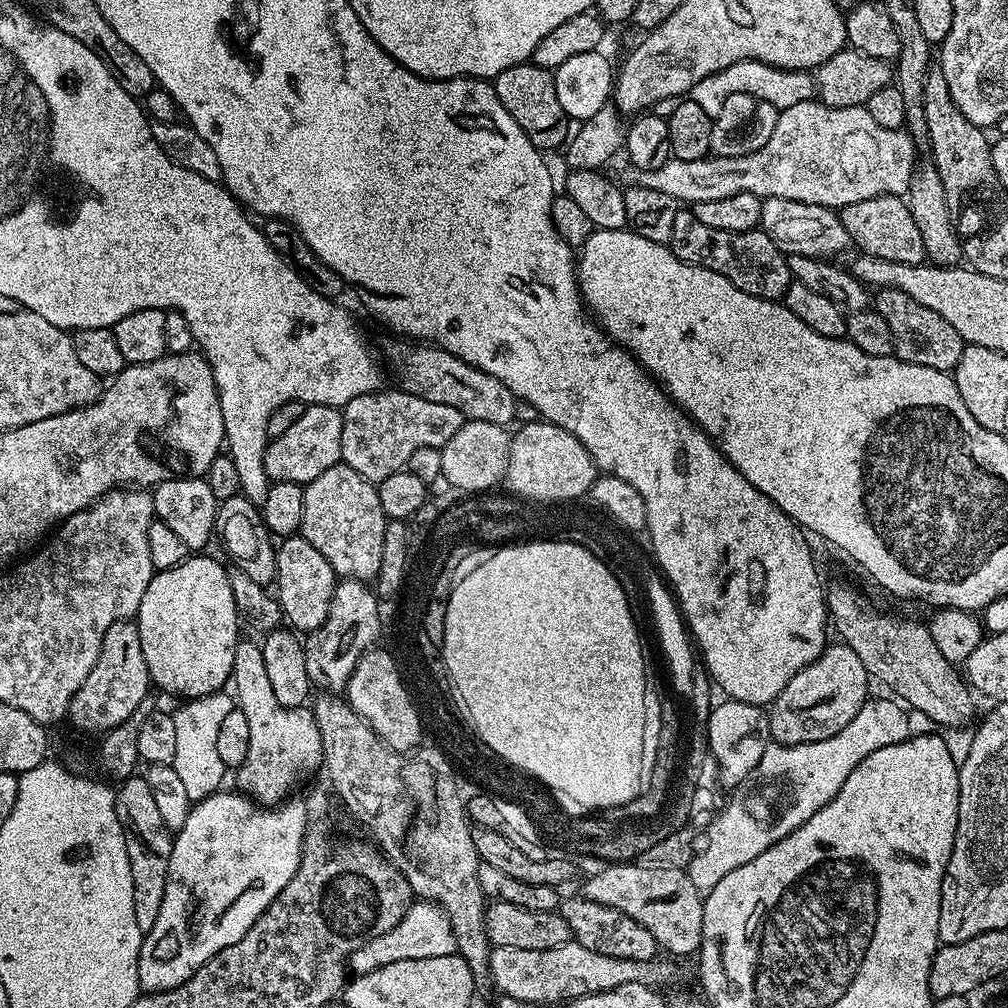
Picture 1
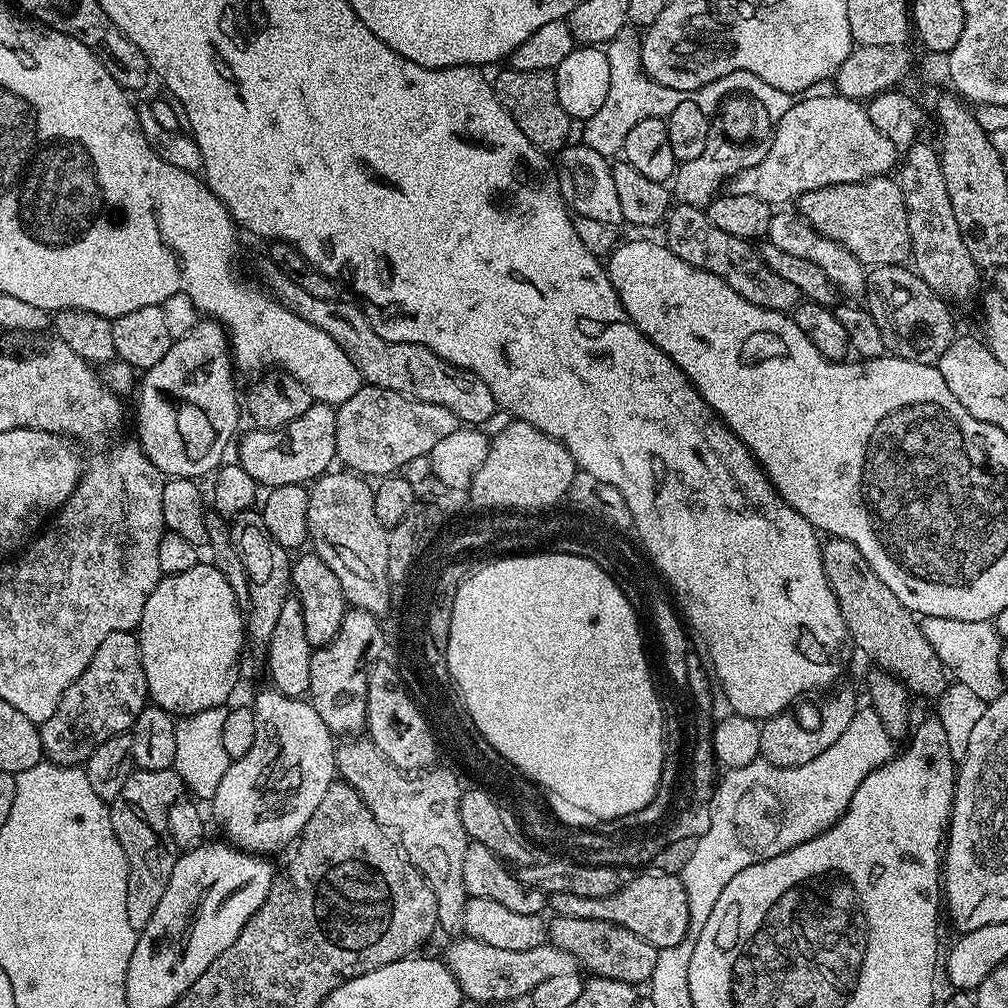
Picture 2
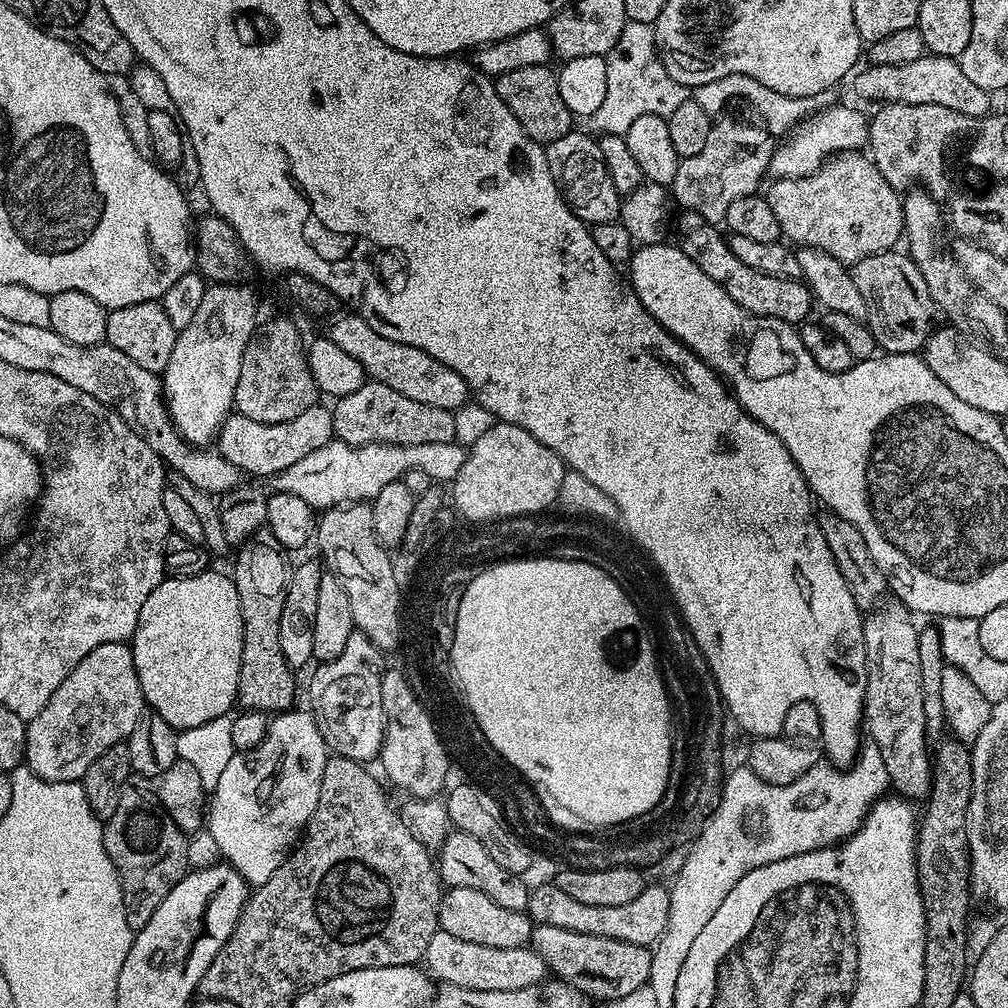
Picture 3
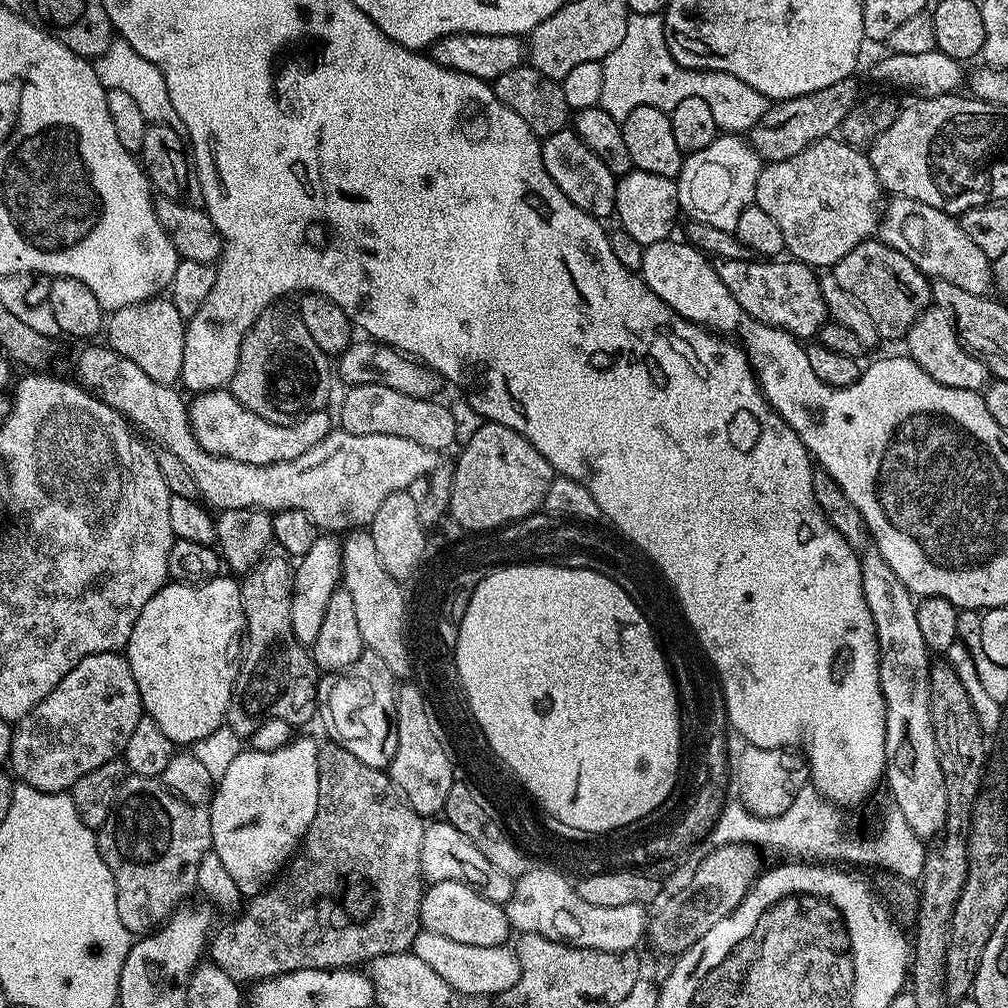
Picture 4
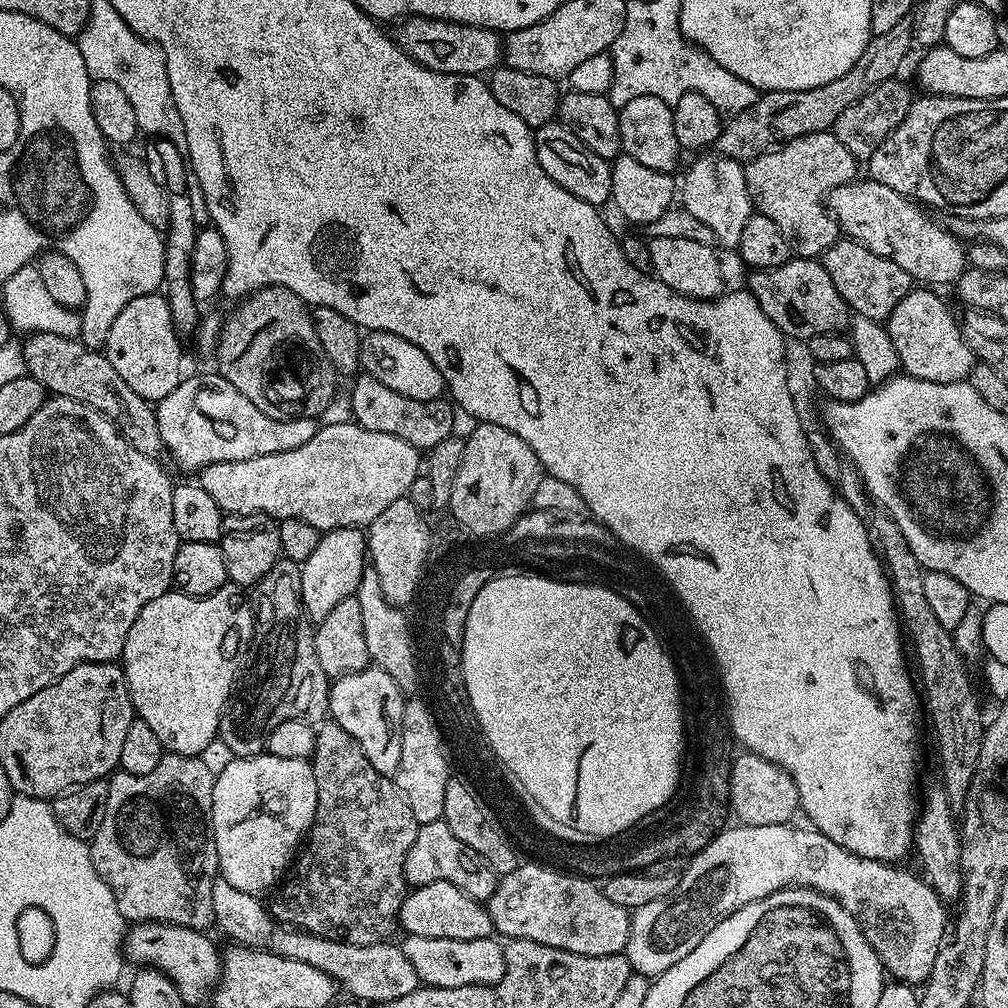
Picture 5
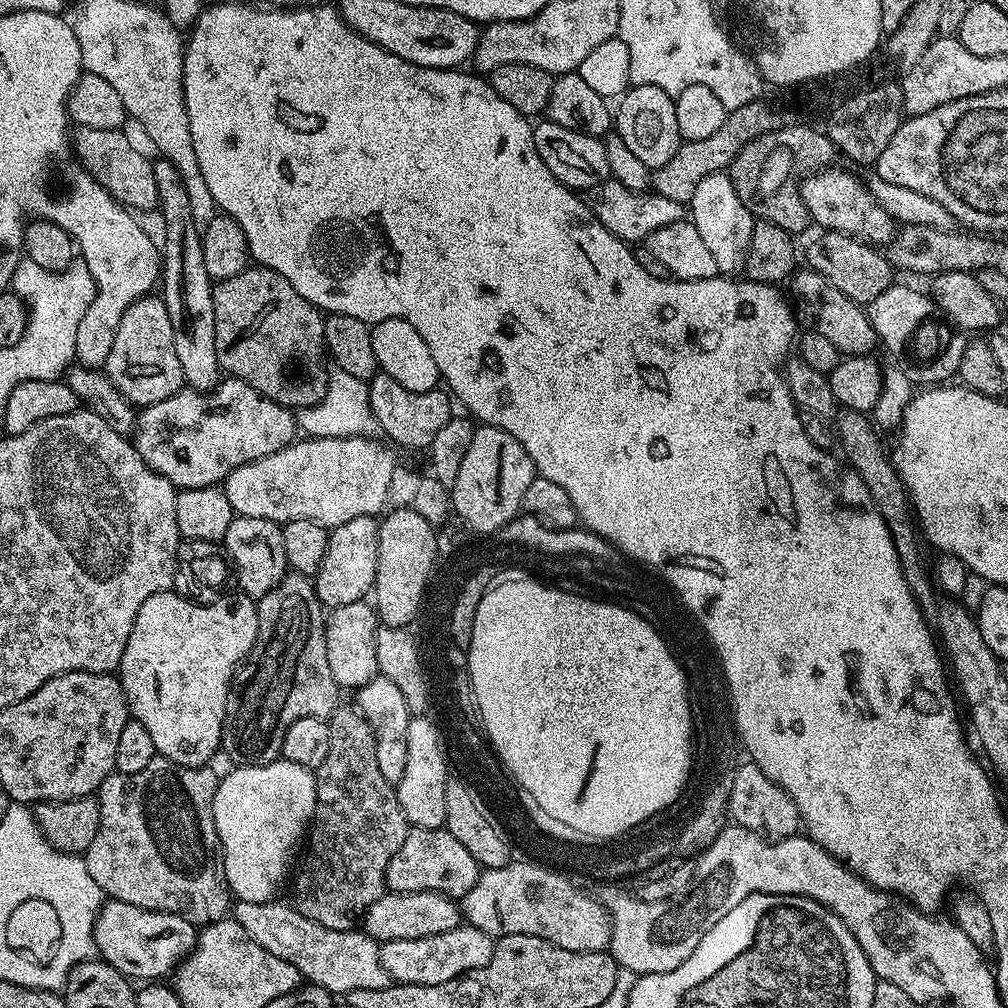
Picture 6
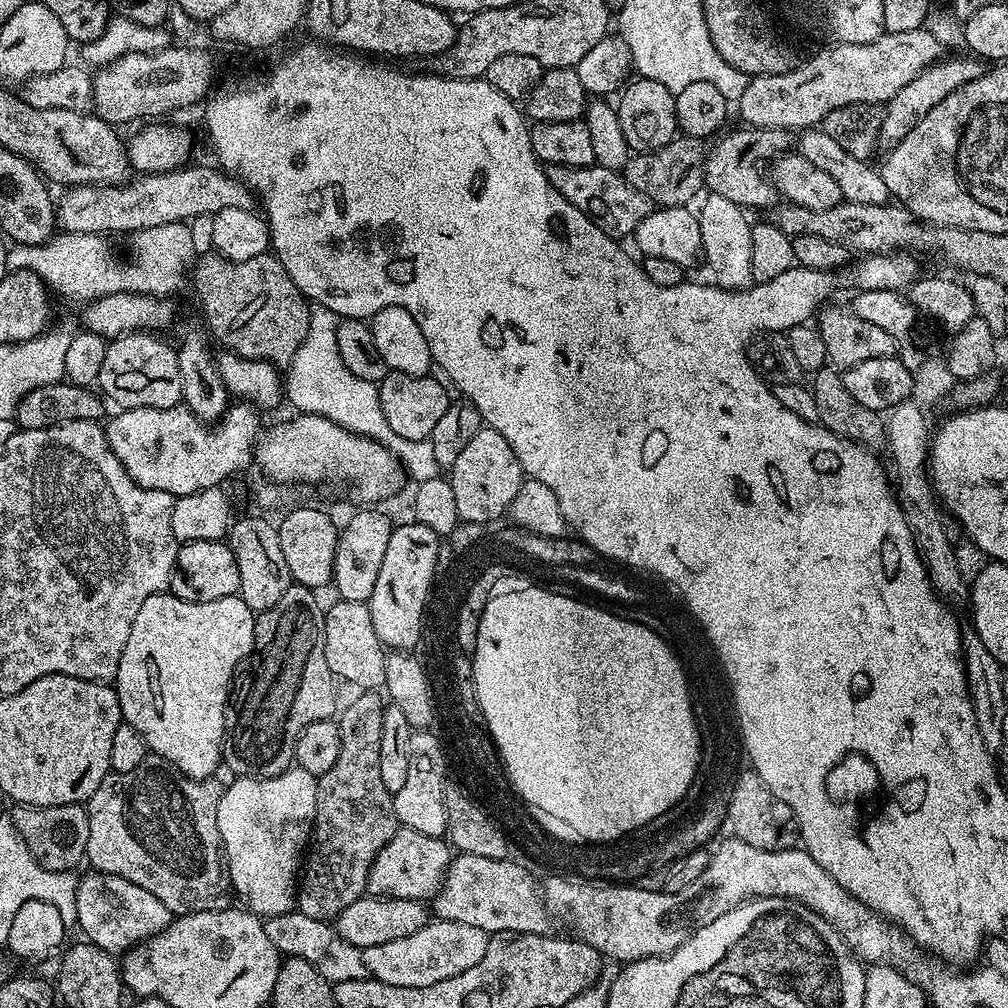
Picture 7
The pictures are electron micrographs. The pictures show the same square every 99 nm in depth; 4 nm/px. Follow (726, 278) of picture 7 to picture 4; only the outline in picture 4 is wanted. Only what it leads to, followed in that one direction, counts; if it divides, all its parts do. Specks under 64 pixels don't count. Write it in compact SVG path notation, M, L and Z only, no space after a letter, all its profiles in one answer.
M736 134L717 135L706 150L687 153L680 175L675 177L683 215L698 224L735 232L742 210L753 207L761 167L760 155L752 149L751 143Z

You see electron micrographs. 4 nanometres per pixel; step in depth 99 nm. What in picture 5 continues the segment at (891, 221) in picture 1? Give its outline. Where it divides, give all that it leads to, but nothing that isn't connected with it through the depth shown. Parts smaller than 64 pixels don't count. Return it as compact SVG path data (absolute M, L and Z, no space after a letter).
M829 130L794 138L762 153L758 158L747 161L744 164L744 177L753 209L759 215L770 218L770 222L774 222L774 226L782 230L782 238L786 238L793 253L800 258L820 258L823 257L825 250L842 236L840 227L836 225L836 219L826 207L827 194L830 190L857 179L856 168L858 161L854 154L850 154L850 150L846 150L846 146L842 146L842 142L838 142L836 135Z

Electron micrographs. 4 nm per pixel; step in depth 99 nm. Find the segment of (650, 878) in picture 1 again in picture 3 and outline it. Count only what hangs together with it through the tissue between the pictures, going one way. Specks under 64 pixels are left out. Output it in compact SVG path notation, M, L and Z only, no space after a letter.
M548 882L531 889L526 911L536 924L562 926L562 930L578 930L578 934L596 934L598 938L651 946L664 933L670 918L669 889L656 887L660 886L645 886L634 902L626 902L622 906L582 906L582 902L558 890L555 883Z

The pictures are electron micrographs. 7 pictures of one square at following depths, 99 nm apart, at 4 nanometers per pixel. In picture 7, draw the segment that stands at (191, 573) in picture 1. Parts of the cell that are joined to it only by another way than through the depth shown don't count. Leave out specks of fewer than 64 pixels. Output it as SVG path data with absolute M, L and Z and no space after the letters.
M157 594L146 598L146 602L142 602L142 610L138 610L138 618L134 618L134 622L130 626L130 638L126 638L126 650L122 650L122 662L118 666L118 674L114 681L123 723L134 726L134 730L138 730L138 734L142 734L142 738L148 743L149 753L170 762L183 776L188 776L191 780L207 780L215 777L216 767L222 762L226 709L230 704L230 689L233 687L234 677L237 675L236 667L239 664L241 667L252 655L256 618L257 613L252 612L250 606L246 606L246 602L240 600L239 595L218 598L210 602L190 602L171 594Z

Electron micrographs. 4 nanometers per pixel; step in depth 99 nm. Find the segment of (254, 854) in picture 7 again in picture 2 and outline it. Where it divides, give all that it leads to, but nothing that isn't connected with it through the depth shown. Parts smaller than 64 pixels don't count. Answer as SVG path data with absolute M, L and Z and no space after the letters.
M265 686L257 694L256 701L251 701L250 707L254 714L254 746L250 746L249 752L242 754L242 758L229 763L218 790L214 790L210 808L221 830L228 835L225 836L227 843L242 852L269 854L286 847L288 843L289 847L299 837L314 810L318 810L326 790L330 790L337 779L337 741L312 703L277 692L271 686Z

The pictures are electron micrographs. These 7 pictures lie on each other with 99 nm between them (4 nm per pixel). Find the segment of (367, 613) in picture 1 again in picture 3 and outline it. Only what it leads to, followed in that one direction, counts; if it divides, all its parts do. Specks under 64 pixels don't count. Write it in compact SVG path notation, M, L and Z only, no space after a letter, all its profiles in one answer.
M354 630L347 639L342 654L338 654L338 658L317 663L311 669L312 677L308 680L308 700L312 703L310 711L316 719L322 738L335 755L361 762L375 761L379 757L384 741L384 711L382 710L382 678L386 671L384 661L386 661L385 657L381 650L374 646L374 642L370 642L366 634Z

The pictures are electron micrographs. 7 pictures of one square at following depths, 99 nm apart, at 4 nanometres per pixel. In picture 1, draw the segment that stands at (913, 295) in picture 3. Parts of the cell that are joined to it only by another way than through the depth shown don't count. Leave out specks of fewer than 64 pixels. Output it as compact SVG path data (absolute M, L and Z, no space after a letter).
M897 288L879 289L874 296L874 307L882 314L882 318L886 318L886 322L890 325L890 334L894 334L896 359L918 366L930 366L939 372L951 373L955 369L965 342L958 334L958 330L954 330L954 326L950 326L950 322L946 322L946 318L942 318L942 314L934 314L934 310L922 306L922 302L914 302L914 298L910 298L910 294L902 294L902 290Z

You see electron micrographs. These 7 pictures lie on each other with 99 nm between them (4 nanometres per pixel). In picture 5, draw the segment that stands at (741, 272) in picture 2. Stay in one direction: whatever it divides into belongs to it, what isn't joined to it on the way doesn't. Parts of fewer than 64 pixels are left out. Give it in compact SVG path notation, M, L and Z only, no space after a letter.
M793 258L777 268L761 268L751 273L746 284L747 291L754 294L762 314L778 326L785 337L792 336L807 342L811 336L823 332L843 333L850 324L850 309L838 294L830 274L826 274L823 263L816 258Z

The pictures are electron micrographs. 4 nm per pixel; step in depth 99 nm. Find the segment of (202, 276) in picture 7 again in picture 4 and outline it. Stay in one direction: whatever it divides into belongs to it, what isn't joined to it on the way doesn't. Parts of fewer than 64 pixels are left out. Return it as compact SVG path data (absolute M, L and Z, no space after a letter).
M277 302L266 308L250 326L250 330L244 335L244 341L240 347L238 366L234 370L230 381L230 391L246 410L254 410L258 418L266 418L266 422L275 424L293 424L297 418L305 416L308 412L318 412L329 407L328 399L332 396L332 376L334 380L334 368L330 365L330 357L322 350L318 350L314 338L303 324L299 311L292 308L288 302Z

